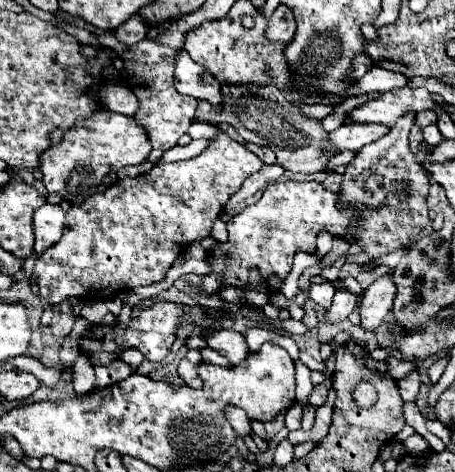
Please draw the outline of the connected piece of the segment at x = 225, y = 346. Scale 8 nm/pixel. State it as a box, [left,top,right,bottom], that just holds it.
[205,329,249,365]

